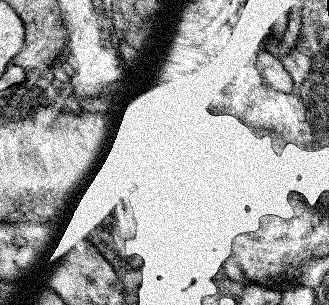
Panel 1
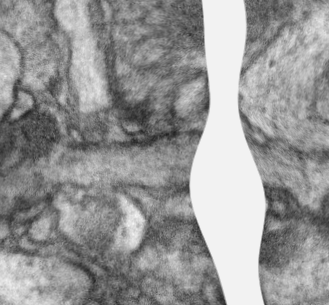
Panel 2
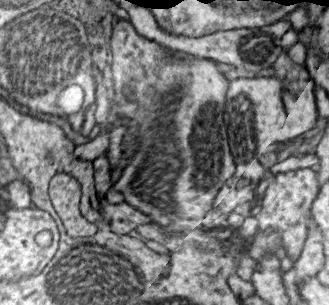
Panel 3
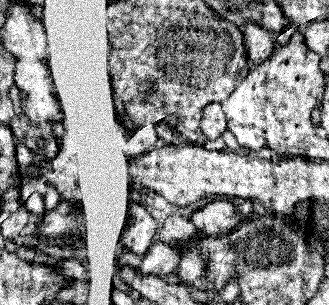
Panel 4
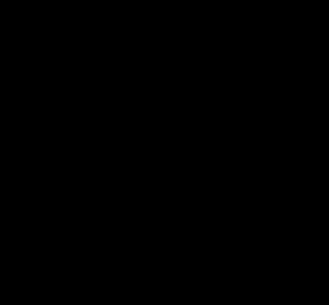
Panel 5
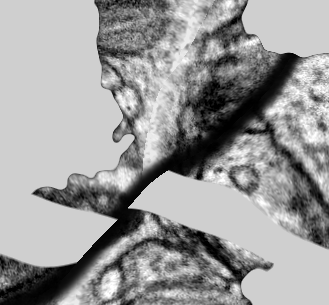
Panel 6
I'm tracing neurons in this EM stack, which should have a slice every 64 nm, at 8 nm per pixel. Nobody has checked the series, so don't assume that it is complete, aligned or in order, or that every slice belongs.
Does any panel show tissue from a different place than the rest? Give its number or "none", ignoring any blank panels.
3

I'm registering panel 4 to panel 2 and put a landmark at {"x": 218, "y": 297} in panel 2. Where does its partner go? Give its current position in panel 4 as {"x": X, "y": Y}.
{"x": 237, "y": 304}

